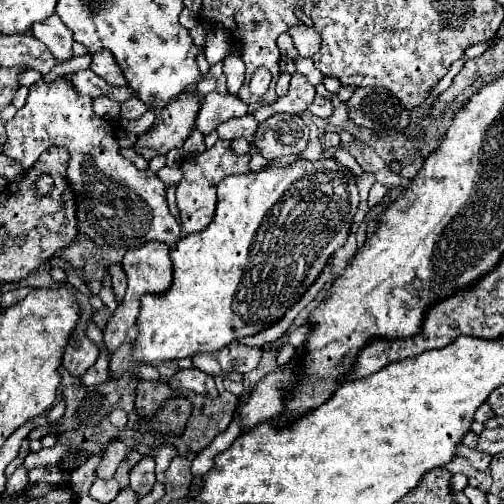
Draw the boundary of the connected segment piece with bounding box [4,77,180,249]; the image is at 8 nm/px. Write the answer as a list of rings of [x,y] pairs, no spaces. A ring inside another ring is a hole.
[[[58,77],[52,83],[38,81],[30,87],[30,95],[26,105],[16,111],[16,117],[6,121],[6,143],[4,155],[16,159],[24,171],[34,165],[46,149],[50,147],[66,147],[70,161],[66,179],[76,197],[76,219],[78,219],[78,233],[92,239],[98,247],[114,247],[114,249],[136,249],[144,241],[160,241],[160,243],[174,243],[180,237],[180,223],[170,215],[166,203],[164,183],[152,171],[140,171],[120,155],[118,139],[116,139],[116,125],[108,119],[102,119],[92,109],[92,97],[80,95],[72,89],[72,83]]]

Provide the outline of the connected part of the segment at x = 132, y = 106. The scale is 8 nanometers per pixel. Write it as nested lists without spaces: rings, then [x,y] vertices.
[[[132,97],[132,99],[128,99],[128,101],[122,103],[120,117],[124,117],[124,119],[138,119],[146,111],[148,111],[148,107],[142,101],[138,101],[136,97]]]

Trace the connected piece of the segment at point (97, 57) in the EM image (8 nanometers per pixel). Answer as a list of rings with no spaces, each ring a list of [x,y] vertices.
[[[100,49],[96,53],[92,53],[92,63],[90,63],[90,69],[102,77],[106,83],[110,83],[114,87],[122,87],[124,85],[124,75],[120,73],[120,67],[118,63],[114,61],[112,53],[108,53],[108,49]]]

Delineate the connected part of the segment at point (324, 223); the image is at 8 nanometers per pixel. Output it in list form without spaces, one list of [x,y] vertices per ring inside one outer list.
[[[320,157],[318,161],[306,161],[306,159],[296,159],[294,163],[290,163],[288,167],[276,167],[276,165],[268,165],[260,171],[250,171],[244,175],[230,175],[224,177],[224,181],[220,181],[220,185],[216,187],[216,195],[218,195],[218,203],[216,203],[216,213],[212,223],[200,231],[200,233],[192,233],[184,239],[180,239],[176,243],[176,247],[172,249],[170,257],[174,263],[174,281],[172,287],[162,295],[144,295],[142,297],[142,309],[140,309],[140,317],[138,317],[138,337],[134,341],[134,357],[138,361],[144,363],[154,363],[154,361],[170,361],[170,359],[182,359],[182,357],[192,357],[192,355],[200,355],[200,353],[214,353],[220,351],[222,347],[248,337],[248,335],[256,335],[264,329],[268,329],[270,325],[274,325],[276,321],[280,321],[284,317],[284,313],[310,289],[310,285],[318,279],[318,275],[322,273],[322,269],[326,267],[328,259],[346,243],[350,227],[354,223],[354,215],[358,211],[358,187],[356,187],[356,177],[352,175],[352,171],[348,171],[346,167],[342,167],[340,163],[336,163],[334,159],[328,157]]]

